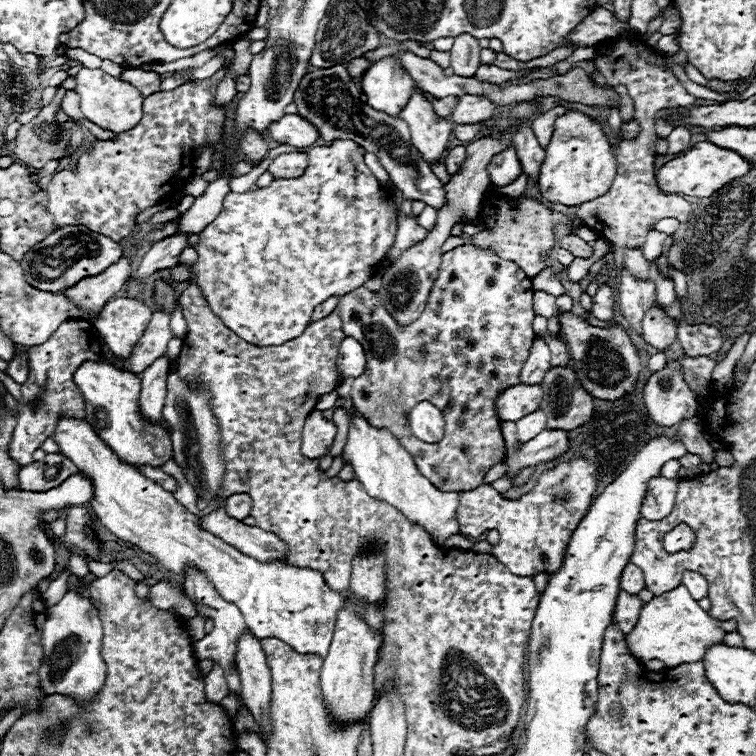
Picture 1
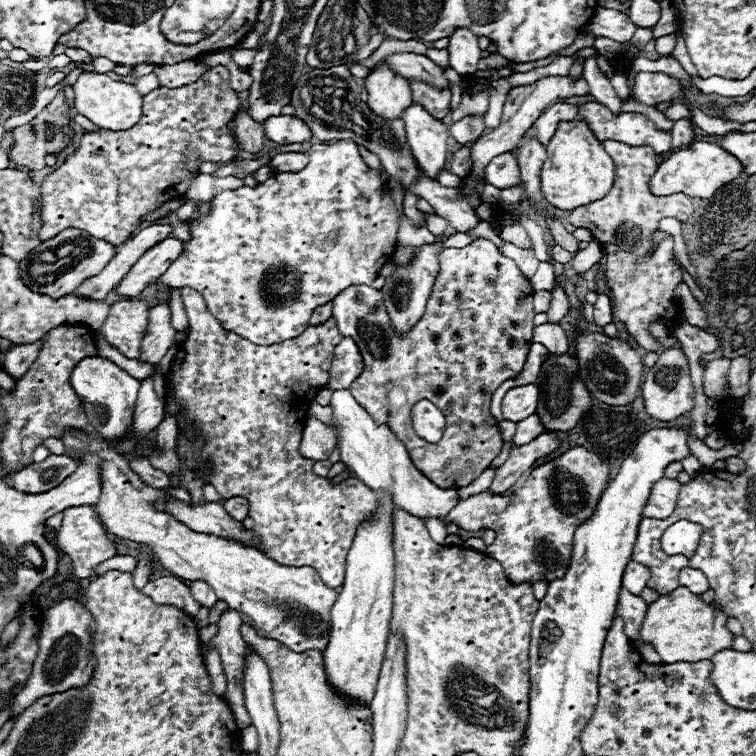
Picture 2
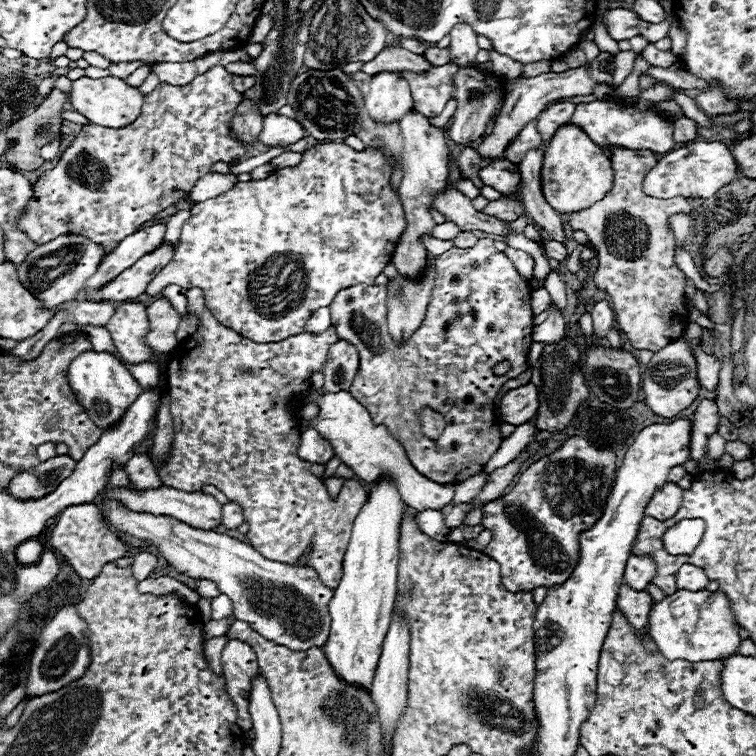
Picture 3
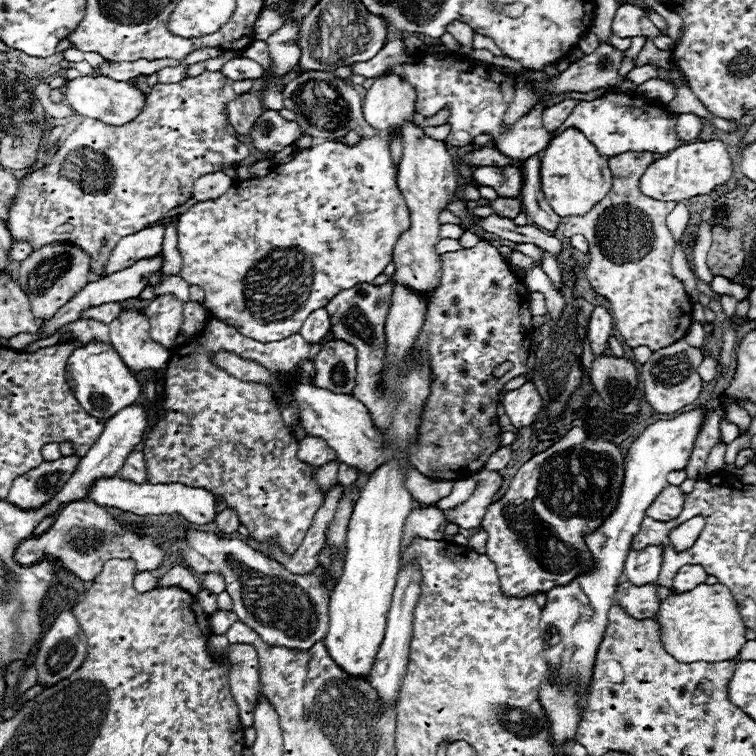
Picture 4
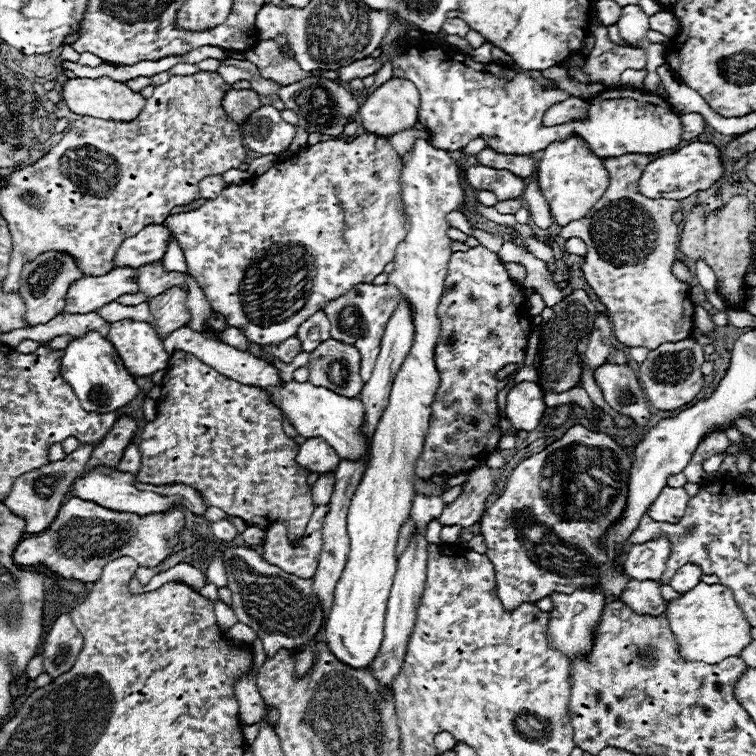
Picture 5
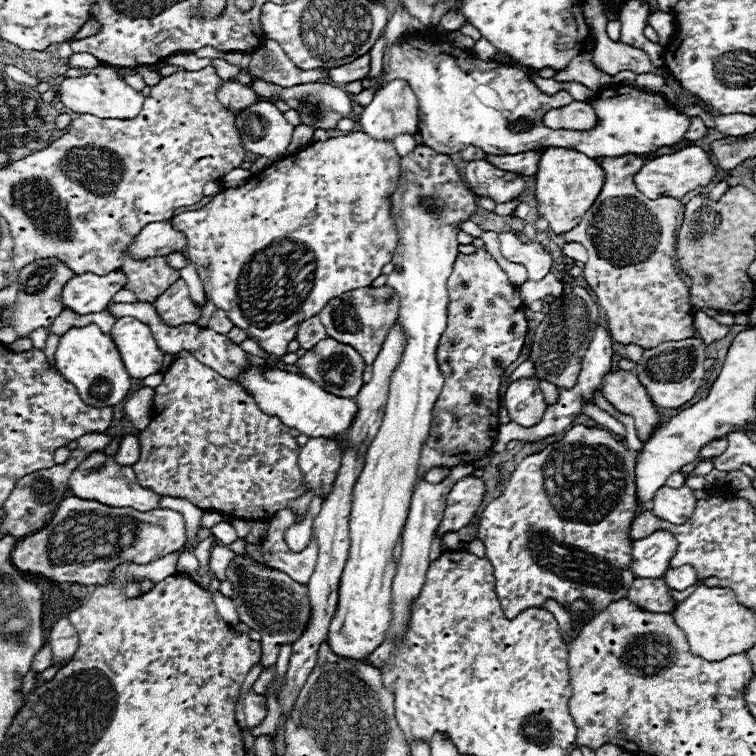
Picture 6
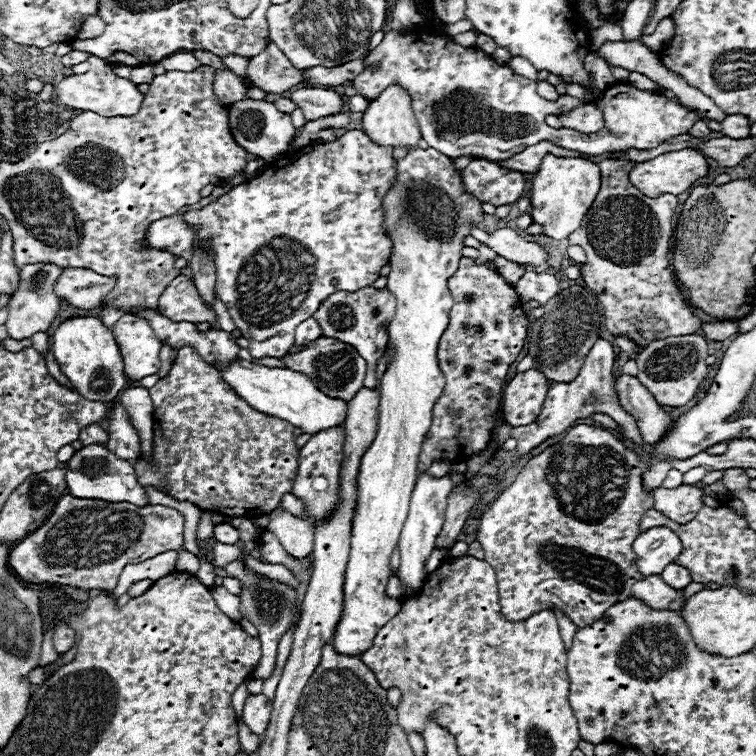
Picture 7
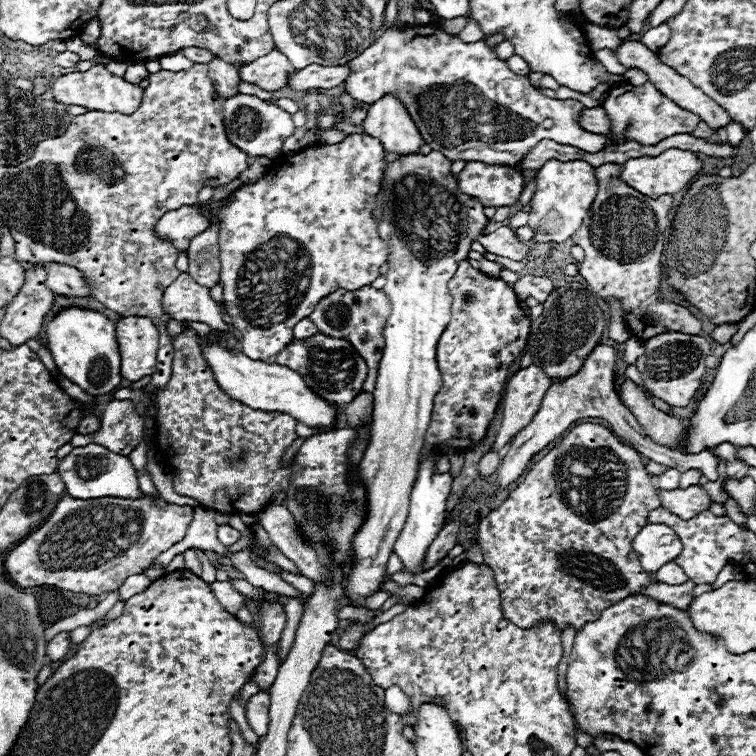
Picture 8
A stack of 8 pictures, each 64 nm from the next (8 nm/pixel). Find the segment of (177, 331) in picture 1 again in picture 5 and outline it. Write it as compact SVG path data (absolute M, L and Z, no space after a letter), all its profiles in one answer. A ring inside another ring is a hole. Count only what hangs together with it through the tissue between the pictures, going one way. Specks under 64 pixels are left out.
M152 262L148 266L142 266L136 282L140 286L140 292L144 292L150 298L166 292L172 286L186 286L184 274L180 274L180 272L166 272L160 262Z

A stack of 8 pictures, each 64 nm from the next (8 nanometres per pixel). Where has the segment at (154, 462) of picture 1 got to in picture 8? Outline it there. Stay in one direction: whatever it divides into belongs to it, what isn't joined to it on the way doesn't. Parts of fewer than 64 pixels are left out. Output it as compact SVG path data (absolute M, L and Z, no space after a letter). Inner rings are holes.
M68 308L46 324L46 344L58 370L90 396L108 396L122 382L120 352L114 332L114 322L100 312Z

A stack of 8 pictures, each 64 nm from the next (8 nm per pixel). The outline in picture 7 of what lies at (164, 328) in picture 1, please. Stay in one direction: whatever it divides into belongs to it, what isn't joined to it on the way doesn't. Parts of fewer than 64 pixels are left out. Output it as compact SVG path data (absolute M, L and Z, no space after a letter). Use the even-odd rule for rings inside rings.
M178 276L170 282L158 300L158 312L172 322L210 322L216 328L214 310L204 306L196 286L186 276Z

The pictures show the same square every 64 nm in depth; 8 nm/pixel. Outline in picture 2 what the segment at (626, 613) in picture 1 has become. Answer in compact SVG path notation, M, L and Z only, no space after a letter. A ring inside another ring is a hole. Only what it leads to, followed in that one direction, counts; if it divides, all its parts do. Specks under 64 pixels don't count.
M620 588L616 616L622 618L622 622L624 622L624 634L628 638L636 638L636 634L638 634L638 630L642 626L646 608L648 608L648 604L644 602L644 598L640 598L640 596Z

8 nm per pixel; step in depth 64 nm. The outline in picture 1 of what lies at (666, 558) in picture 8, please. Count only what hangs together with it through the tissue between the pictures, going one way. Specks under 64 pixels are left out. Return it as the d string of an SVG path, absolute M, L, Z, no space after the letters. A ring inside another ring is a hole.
M628 562L628 566L624 566L624 574L620 576L620 588L626 590L628 594L638 594L644 588L644 574L642 574L642 570Z

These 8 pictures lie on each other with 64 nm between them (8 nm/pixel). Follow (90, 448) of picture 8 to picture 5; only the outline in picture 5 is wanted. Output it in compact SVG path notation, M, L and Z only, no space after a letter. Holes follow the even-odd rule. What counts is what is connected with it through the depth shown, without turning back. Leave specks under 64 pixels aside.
M94 468L86 476L76 478L74 480L74 492L76 492L78 498L96 502L104 508L120 510L120 512L134 512L134 514L140 514L140 516L156 514L156 512L168 512L168 510L172 510L172 506L176 502L180 502L186 512L192 512L198 518L204 516L206 510L208 510L202 494L198 490L190 488L190 486L184 486L184 484L148 486L148 484L140 484L136 480L136 476L132 476L132 474L124 474L120 470L108 470L108 468Z

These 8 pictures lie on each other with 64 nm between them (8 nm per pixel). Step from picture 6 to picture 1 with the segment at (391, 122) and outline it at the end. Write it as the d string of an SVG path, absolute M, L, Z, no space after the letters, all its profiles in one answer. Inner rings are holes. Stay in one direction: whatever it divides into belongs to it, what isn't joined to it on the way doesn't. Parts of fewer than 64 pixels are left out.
M384 56L364 72L360 88L368 96L368 106L378 112L398 116L410 100L414 82L396 62L396 56Z

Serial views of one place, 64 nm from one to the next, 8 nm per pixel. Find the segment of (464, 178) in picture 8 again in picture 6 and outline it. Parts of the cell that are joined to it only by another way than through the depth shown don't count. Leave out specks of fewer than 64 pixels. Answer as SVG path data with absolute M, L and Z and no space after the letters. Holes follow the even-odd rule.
M472 160L464 168L464 180L474 194L490 196L496 204L510 202L524 192L524 178L520 174L500 170L486 160Z

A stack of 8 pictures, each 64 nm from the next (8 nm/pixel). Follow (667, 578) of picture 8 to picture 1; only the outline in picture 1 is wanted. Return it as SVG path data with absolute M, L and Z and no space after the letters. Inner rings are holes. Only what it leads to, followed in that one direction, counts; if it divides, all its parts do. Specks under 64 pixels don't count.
M684 572L682 584L688 588L692 598L696 598L696 600L702 600L704 596L708 596L708 582L698 572Z

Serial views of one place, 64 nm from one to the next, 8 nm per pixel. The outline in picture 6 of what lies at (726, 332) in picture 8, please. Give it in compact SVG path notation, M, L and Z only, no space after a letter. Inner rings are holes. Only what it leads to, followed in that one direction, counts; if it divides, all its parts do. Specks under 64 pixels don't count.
M696 310L694 322L696 322L696 332L698 332L698 336L700 336L706 344L724 338L726 332L728 332L728 326L718 324L716 320L712 320L712 318L710 318L708 314L704 314L702 310Z

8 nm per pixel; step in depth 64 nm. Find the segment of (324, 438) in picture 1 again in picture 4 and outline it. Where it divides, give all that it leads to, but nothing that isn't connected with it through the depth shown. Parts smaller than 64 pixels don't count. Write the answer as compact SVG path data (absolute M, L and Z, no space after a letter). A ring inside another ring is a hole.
M306 436L304 440L300 440L298 458L310 466L324 466L336 460L336 452L326 444L326 440L318 436Z

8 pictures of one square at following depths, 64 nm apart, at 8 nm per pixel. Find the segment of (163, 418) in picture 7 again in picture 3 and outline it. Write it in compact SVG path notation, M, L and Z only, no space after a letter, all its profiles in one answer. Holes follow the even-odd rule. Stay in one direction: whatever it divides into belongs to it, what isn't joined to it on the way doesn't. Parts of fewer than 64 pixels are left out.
M188 288L186 290L186 302L188 302L188 312L194 314L198 318L198 328L196 332L180 342L176 346L176 350L172 352L174 356L170 356L170 362L168 362L168 398L170 398L170 414L172 414L172 420L174 420L174 446L172 446L172 458L166 466L156 466L162 482L166 486L172 486L172 488L178 488L178 490L188 490L188 492L196 492L202 490L206 484L212 484L216 486L220 492L226 494L226 498L230 502L238 502L242 508L244 508L244 520L250 524L250 530L248 530L248 540L250 540L250 546L256 548L260 554L264 554L268 560L276 560L276 562L282 562L282 564L296 564L298 558L302 554L308 556L308 566L314 568L320 576L320 580L328 586L328 588L336 588L340 584L340 578L342 578L342 562L344 562L344 552L348 548L348 540L350 540L350 534L352 534L352 526L354 526L354 520L360 512L360 508L366 504L368 500L368 490L366 486L362 486L358 480L350 478L344 482L344 486L340 488L338 496L336 498L330 498L324 482L320 478L316 478L312 472L310 472L310 462L298 458L298 446L300 446L300 430L298 430L298 410L300 406L304 406L304 398L310 390L310 376L312 372L324 372L324 366L326 366L326 354L332 346L332 342L338 342L338 334L336 334L336 328L330 324L328 330L320 332L320 334L308 334L308 332L302 332L302 334L296 334L292 338L286 338L282 342L270 342L270 344L256 344L244 336L240 336L238 332L222 326L214 316L212 312L206 308L204 304L204 294L200 288Z

